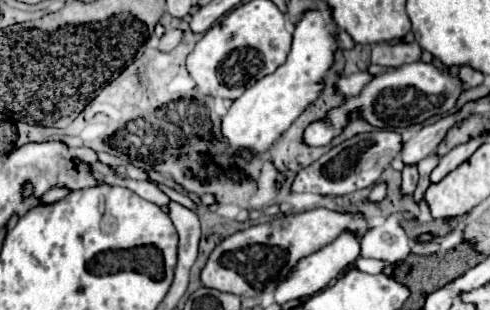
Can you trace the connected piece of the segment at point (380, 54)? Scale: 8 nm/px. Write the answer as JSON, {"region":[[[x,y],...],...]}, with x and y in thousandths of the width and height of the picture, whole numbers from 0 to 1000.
{"region":[[[778,135],[761,155],[757,200],[773,213],[818,213],[835,200],[851,200],[859,187],[859,155],[851,135],[839,142],[790,142]]]}

